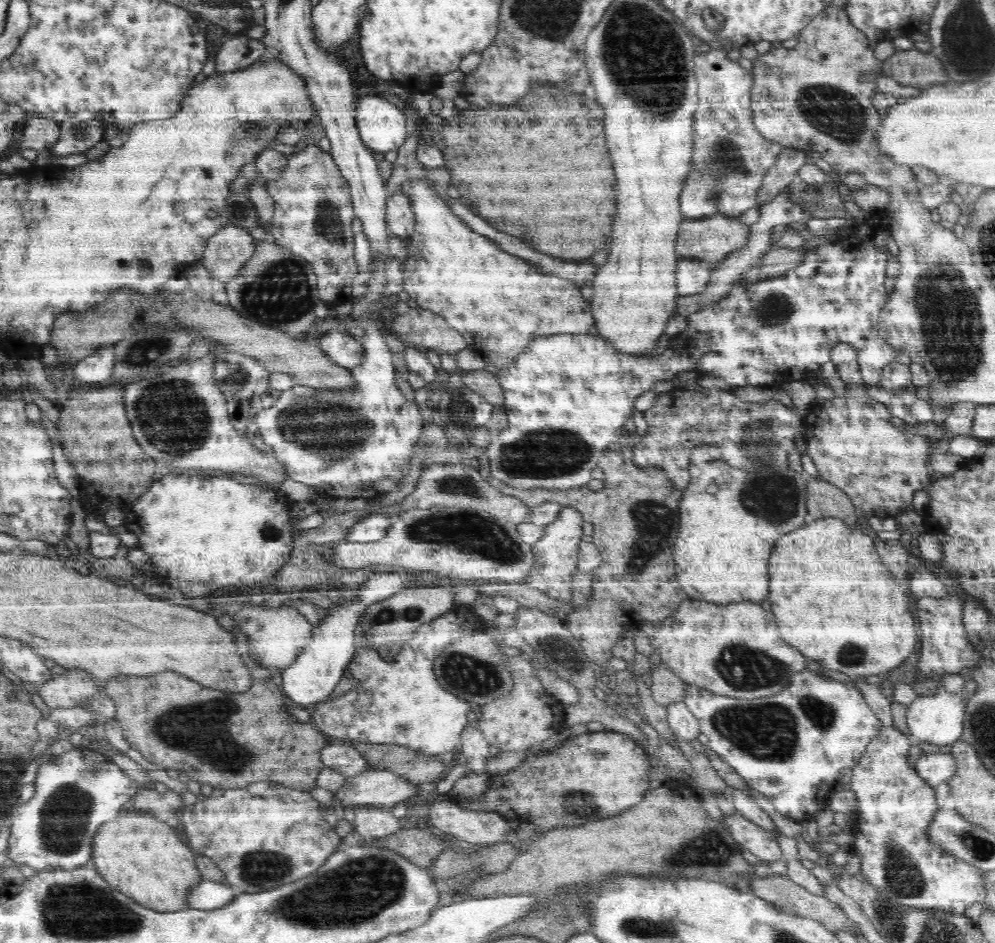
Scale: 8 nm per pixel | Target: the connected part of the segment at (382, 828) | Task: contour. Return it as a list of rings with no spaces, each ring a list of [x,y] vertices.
[[[360,806],[354,808],[354,814],[354,829],[366,839],[388,837],[400,831],[391,807]]]

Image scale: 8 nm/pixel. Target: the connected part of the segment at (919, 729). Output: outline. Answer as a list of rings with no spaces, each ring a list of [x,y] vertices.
[[[942,684],[930,696],[919,696],[908,705],[906,710],[907,728],[915,742],[928,742],[938,747],[961,741],[965,720],[966,697],[963,694],[952,694]]]

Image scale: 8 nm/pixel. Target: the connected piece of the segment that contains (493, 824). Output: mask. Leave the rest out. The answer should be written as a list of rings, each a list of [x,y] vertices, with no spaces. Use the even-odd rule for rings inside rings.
[[[447,793],[439,794],[434,802],[429,805],[427,812],[428,822],[434,831],[443,835],[449,833],[456,839],[473,845],[480,845],[483,848],[504,843],[504,837],[508,834],[508,821],[501,814],[462,809],[458,803],[452,802],[447,797]]]

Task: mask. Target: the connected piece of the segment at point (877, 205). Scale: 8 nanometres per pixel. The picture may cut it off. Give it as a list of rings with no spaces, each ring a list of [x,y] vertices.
[[[838,183],[836,186],[843,202],[854,202],[867,215],[883,211],[889,201],[889,192],[878,188],[874,184],[867,184],[862,189],[853,193],[844,184]]]

